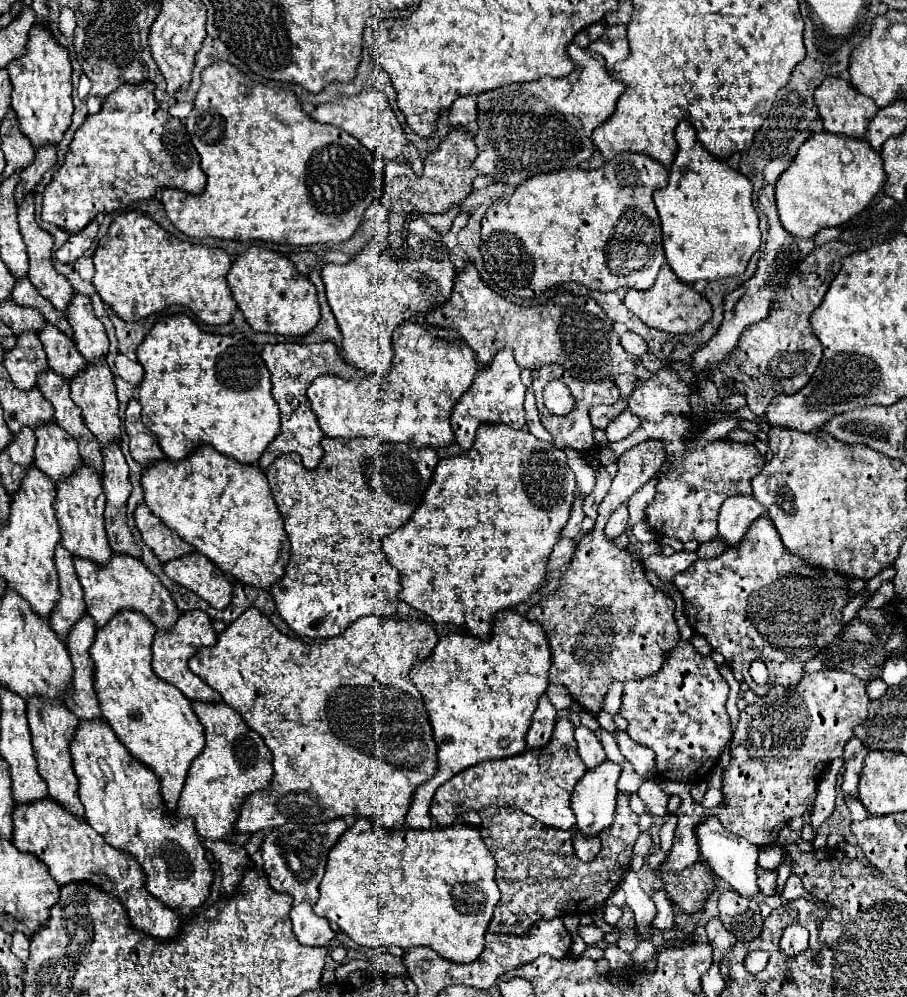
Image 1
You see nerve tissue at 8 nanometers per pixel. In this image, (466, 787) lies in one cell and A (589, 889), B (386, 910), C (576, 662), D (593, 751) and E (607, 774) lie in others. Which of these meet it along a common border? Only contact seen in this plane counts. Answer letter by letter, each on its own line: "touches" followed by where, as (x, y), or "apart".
A: touches (526, 814)
B: touches (448, 825)
C: apart
D: touches (577, 749)
E: touches (571, 796)

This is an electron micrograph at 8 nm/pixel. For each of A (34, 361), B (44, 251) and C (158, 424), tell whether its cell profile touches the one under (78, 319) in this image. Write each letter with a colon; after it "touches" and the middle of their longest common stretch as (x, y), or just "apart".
A: apart
B: touches (69, 303)
C: apart

